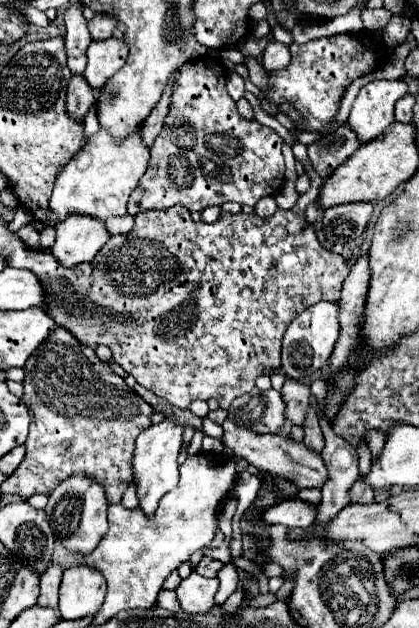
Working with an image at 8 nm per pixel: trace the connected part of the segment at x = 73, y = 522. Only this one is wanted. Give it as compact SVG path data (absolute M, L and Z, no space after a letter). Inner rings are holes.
M73 473L51 493L45 513L59 543L63 543L71 551L91 553L107 533L107 505L105 487L101 483L97 483L87 473Z

